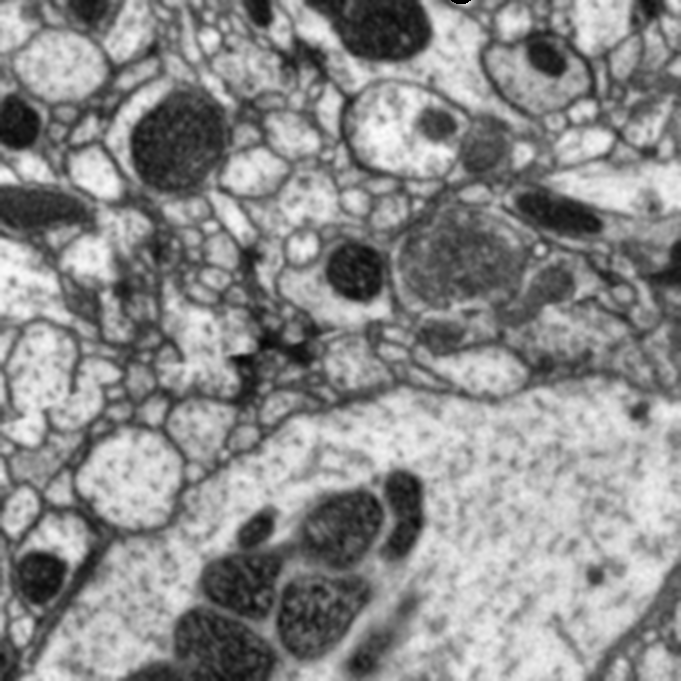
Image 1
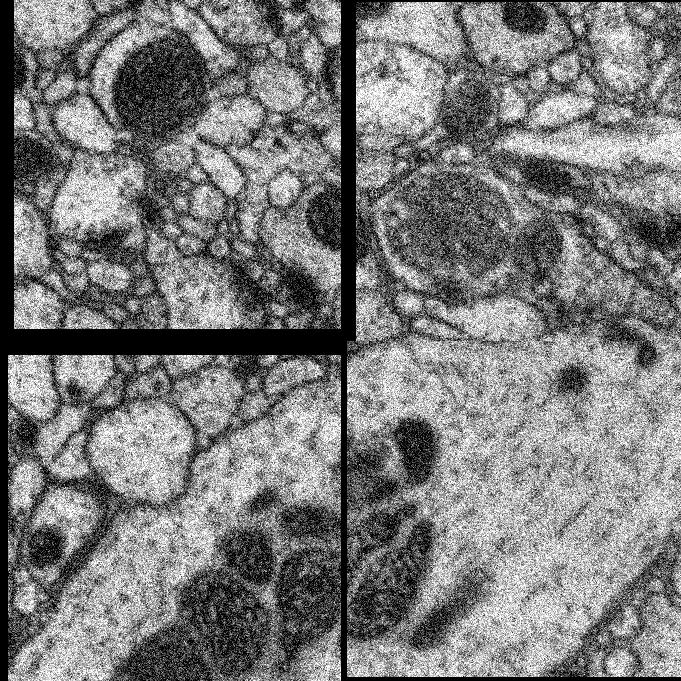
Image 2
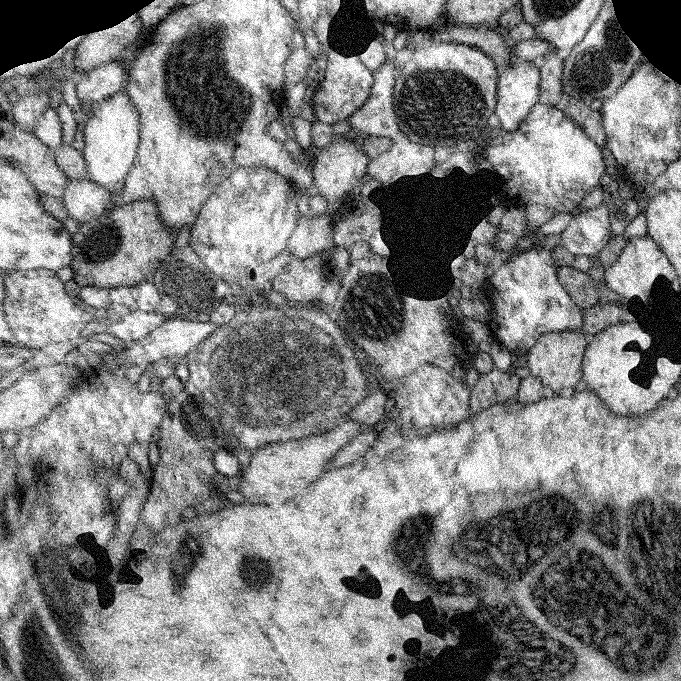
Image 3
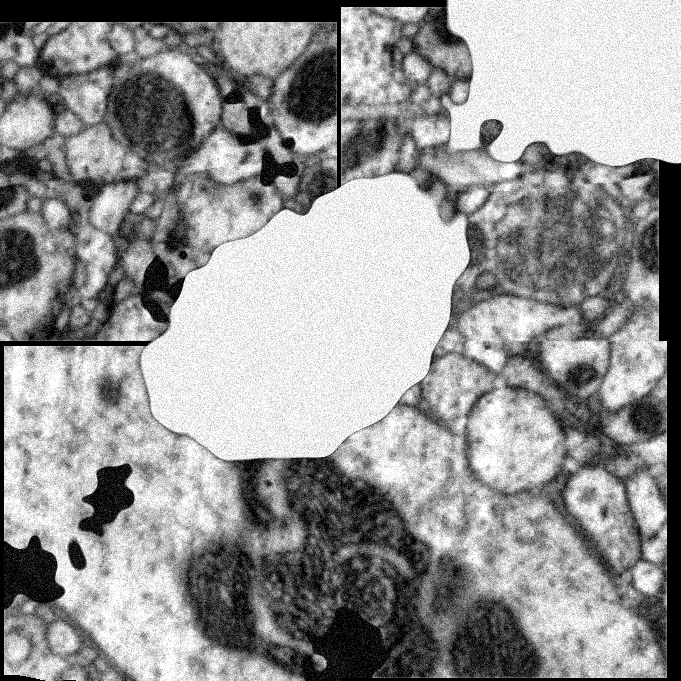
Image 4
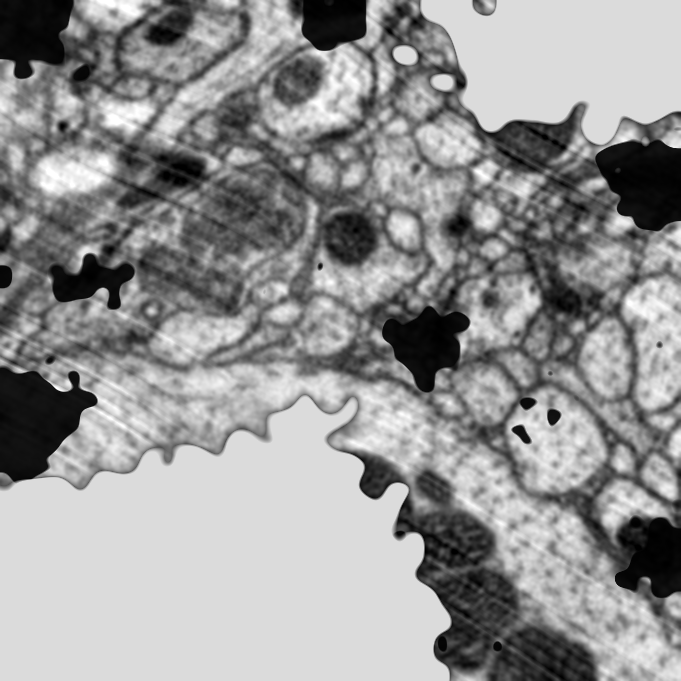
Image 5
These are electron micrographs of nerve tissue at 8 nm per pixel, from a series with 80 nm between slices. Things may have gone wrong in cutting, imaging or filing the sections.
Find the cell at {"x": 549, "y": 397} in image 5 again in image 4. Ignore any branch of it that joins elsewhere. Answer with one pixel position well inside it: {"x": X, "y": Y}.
{"x": 516, "y": 442}

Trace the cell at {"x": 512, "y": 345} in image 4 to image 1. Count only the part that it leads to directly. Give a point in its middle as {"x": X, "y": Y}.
{"x": 137, "y": 377}

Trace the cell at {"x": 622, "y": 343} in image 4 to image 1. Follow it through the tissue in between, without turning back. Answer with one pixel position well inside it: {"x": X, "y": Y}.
{"x": 37, "y": 373}

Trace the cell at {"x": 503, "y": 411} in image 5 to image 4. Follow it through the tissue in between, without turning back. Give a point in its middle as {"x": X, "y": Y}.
{"x": 453, "y": 384}

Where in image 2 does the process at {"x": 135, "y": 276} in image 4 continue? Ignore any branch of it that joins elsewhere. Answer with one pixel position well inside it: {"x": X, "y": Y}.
{"x": 206, "y": 204}

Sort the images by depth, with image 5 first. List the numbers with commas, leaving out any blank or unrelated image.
5, 1, 2, 3, 4

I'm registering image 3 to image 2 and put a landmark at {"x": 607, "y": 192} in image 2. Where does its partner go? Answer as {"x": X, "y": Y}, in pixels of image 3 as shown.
{"x": 128, "y": 401}

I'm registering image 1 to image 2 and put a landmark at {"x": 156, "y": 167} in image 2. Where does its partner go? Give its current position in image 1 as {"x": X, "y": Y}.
{"x": 175, "y": 218}

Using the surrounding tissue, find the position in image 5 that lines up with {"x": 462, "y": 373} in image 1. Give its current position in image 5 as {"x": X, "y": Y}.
{"x": 205, "y": 335}

